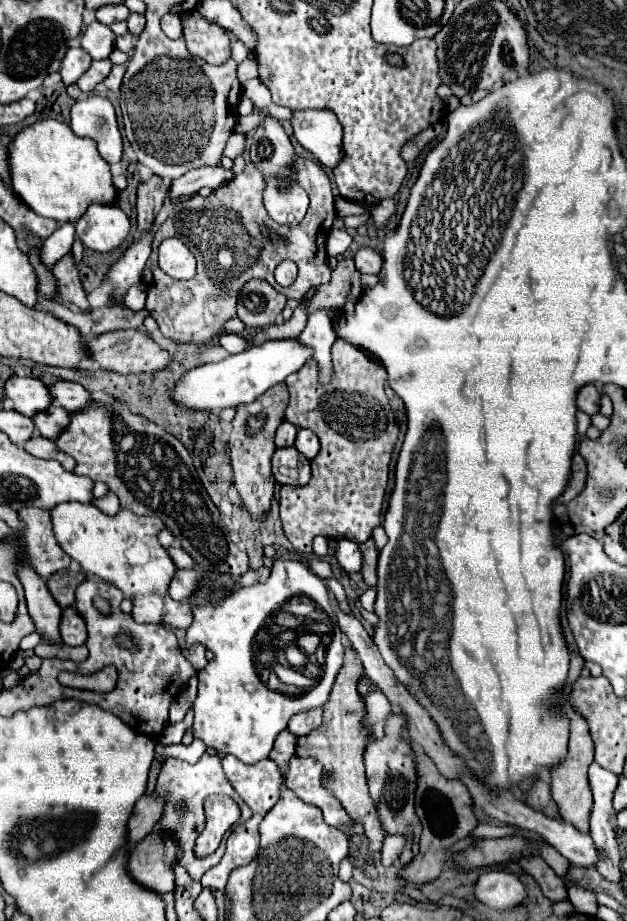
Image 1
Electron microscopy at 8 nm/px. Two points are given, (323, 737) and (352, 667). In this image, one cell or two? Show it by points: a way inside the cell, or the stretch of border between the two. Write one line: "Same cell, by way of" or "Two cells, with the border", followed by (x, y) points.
Same cell, by way of (337, 720)

